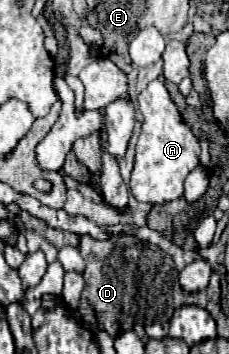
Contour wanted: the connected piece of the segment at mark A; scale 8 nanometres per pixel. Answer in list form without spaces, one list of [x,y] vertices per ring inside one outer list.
[[[152,80],[138,94],[138,108],[144,116],[144,124],[136,144],[136,162],[130,180],[132,196],[138,202],[150,202],[150,204],[164,204],[176,200],[184,194],[184,178],[188,176],[190,170],[194,170],[200,164],[198,138],[184,124],[162,80]]]

